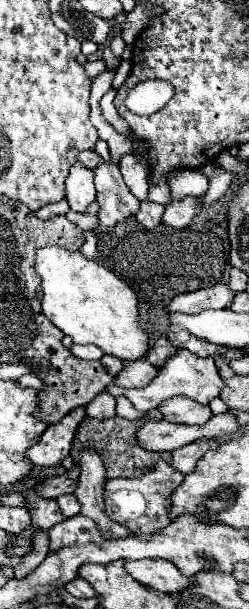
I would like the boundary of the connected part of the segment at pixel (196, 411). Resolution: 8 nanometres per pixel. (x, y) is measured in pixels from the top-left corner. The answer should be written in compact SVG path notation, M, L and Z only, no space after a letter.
M173 397L165 401L159 411L163 417L171 423L185 423L185 425L203 425L213 417L211 409L205 405L199 405L187 397Z

